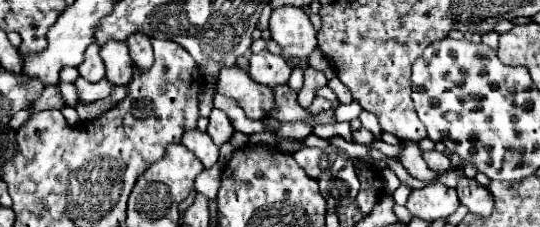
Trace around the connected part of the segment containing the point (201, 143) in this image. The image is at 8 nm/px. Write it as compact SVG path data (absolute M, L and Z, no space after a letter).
M190 130L186 132L186 138L182 138L182 144L200 158L204 168L212 168L218 162L218 146L210 138L210 134L200 130Z

